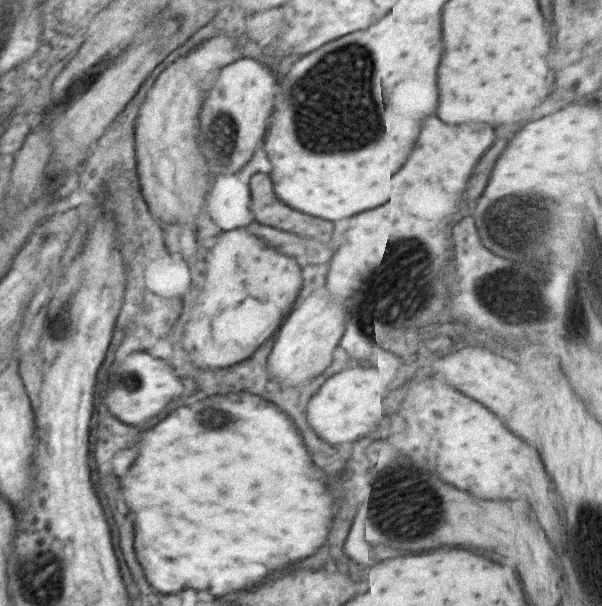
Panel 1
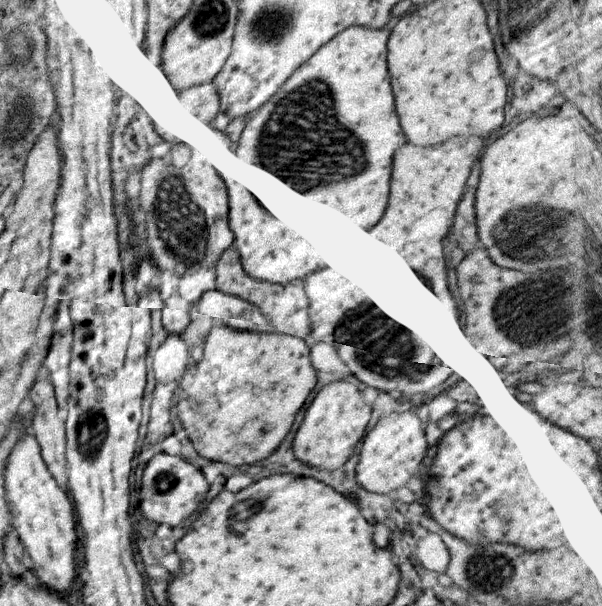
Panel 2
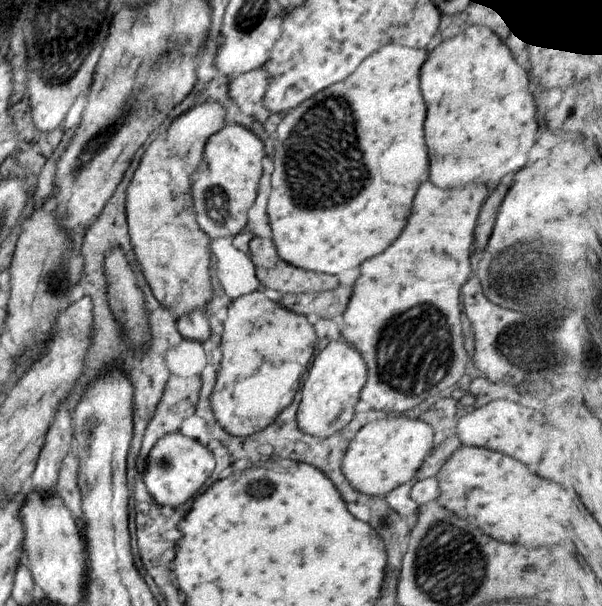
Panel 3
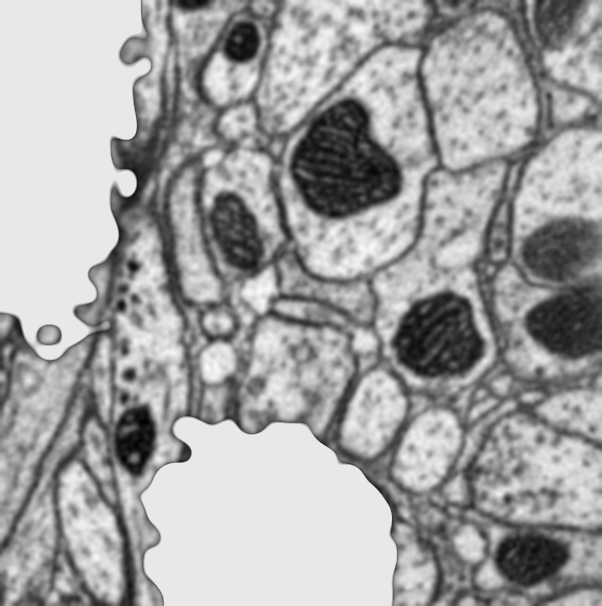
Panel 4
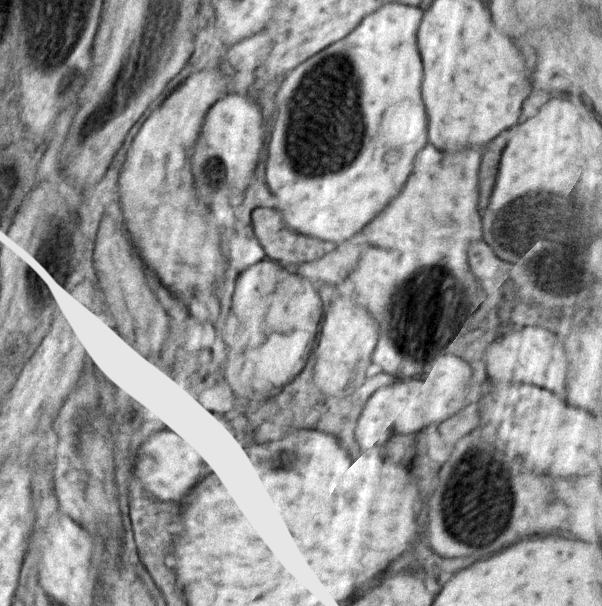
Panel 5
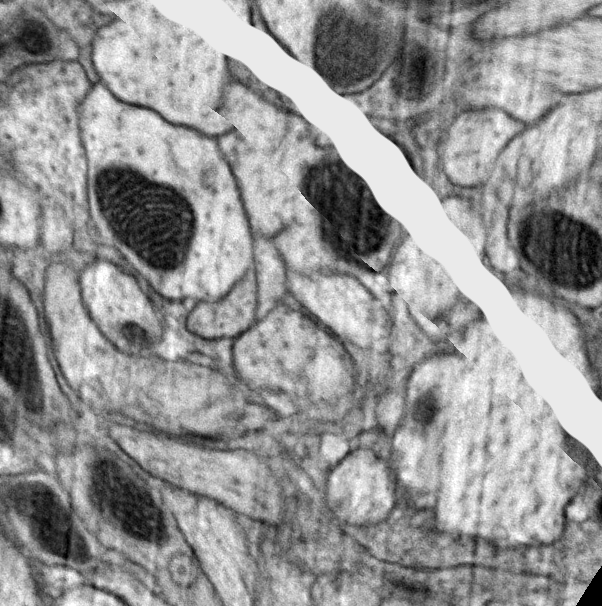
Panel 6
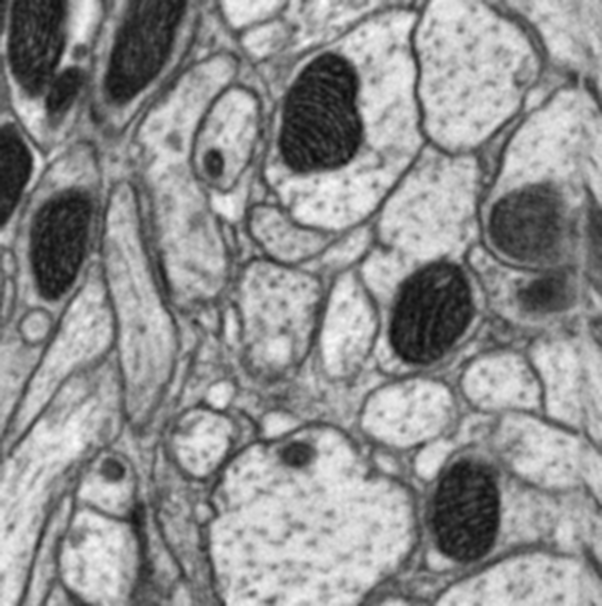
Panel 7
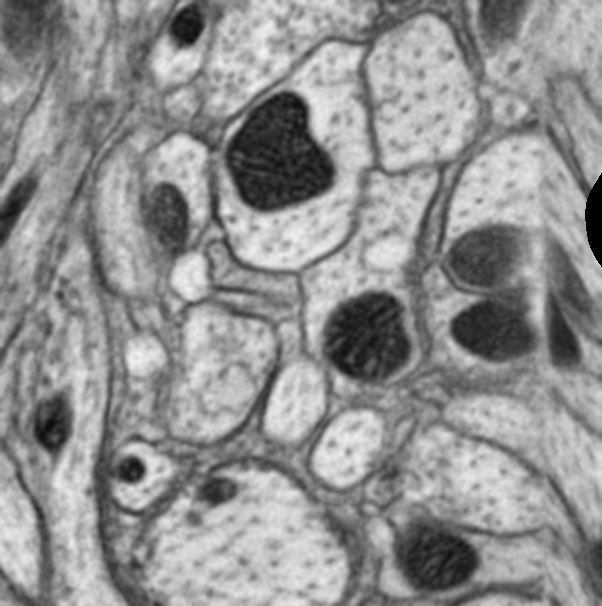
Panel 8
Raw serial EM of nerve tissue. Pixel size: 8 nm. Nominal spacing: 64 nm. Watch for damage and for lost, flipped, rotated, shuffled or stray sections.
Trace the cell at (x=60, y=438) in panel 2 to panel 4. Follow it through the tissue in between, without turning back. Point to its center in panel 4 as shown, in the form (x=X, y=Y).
(x=95, y=438)

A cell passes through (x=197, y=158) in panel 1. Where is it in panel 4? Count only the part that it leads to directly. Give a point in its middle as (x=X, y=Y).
(x=199, y=282)

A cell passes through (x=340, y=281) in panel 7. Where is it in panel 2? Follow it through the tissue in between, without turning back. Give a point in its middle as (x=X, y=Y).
(x=337, y=419)

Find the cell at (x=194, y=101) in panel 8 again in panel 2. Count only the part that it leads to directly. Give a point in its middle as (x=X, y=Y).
(x=197, y=108)

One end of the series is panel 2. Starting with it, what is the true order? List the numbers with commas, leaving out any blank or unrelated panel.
2, 4, 8, 1, 3, 5, 6, 7

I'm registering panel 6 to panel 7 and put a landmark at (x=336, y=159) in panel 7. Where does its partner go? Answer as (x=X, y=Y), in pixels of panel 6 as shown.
(x=188, y=226)

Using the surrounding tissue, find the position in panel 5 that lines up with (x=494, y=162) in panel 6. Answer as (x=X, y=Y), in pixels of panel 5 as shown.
(x=520, y=385)

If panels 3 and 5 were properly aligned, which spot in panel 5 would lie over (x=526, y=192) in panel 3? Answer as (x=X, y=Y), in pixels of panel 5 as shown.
(x=520, y=149)

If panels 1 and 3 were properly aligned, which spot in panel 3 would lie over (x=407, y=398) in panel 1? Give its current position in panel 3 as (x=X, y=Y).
(x=439, y=462)

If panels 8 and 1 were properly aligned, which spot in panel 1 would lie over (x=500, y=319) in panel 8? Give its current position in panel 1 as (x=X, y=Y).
(x=521, y=286)

